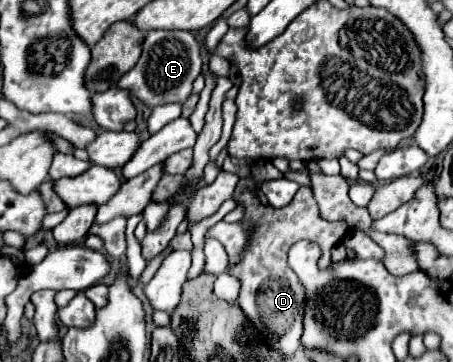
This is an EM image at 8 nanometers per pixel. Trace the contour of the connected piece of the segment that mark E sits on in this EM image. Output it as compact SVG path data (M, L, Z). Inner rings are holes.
M151 30L143 42L143 54L135 68L119 80L119 86L129 90L147 106L159 106L167 102L185 102L191 94L193 80L201 74L201 48L191 32L183 30Z

